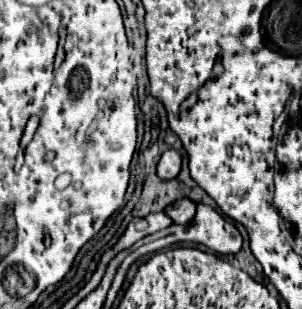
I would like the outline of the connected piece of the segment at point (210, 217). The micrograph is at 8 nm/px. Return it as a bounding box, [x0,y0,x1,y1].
[174,204,242,256]

